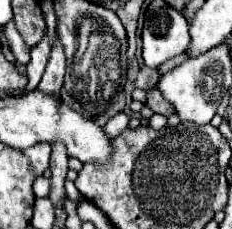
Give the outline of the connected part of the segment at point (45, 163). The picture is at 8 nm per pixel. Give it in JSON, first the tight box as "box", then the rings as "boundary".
{"box":[23,144,51,176],"boundary":[[[35,144],[33,148],[23,152],[29,160],[29,166],[35,176],[43,176],[45,170],[49,168],[49,156],[51,156],[51,146],[49,144]]]}

